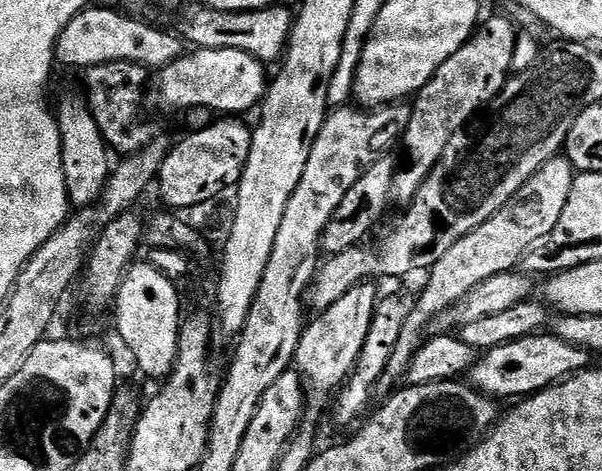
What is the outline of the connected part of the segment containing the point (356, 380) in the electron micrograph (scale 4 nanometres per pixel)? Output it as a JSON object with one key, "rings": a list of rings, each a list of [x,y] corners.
{"rings":[[[390,296],[387,300],[386,297],[379,299],[378,307],[374,310],[374,321],[368,330],[368,338],[364,342],[364,350],[360,350],[360,358],[354,363],[354,371],[350,373],[346,383],[342,385],[340,391],[337,393],[336,399],[333,401],[332,412],[334,408],[334,420],[336,423],[350,424],[353,420],[358,419],[358,421],[361,421],[363,419],[362,411],[364,411],[366,407],[368,407],[367,409],[371,407],[370,395],[375,395],[378,380],[384,374],[384,370],[388,366],[388,358],[392,358],[394,341],[398,339],[398,335],[402,329],[402,322],[405,320],[407,314],[409,314],[411,307],[411,301],[406,301],[402,296]]]}

